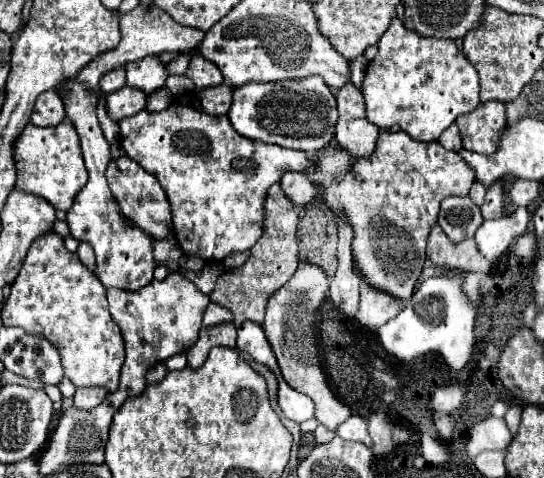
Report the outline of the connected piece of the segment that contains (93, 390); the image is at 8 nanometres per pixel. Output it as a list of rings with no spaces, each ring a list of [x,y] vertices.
[[[83,386],[83,388],[77,388],[73,400],[75,400],[75,406],[81,408],[81,410],[91,410],[95,406],[99,406],[107,396],[107,390],[101,388],[101,386]]]

